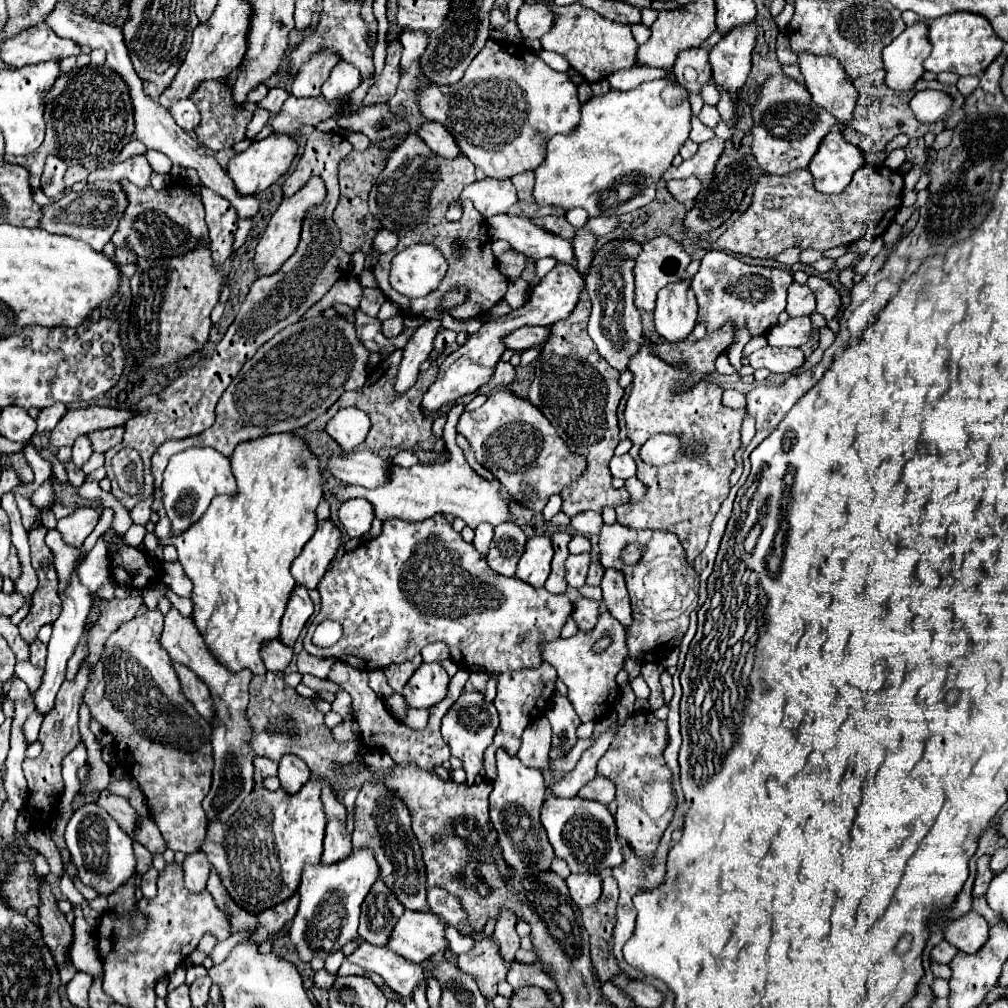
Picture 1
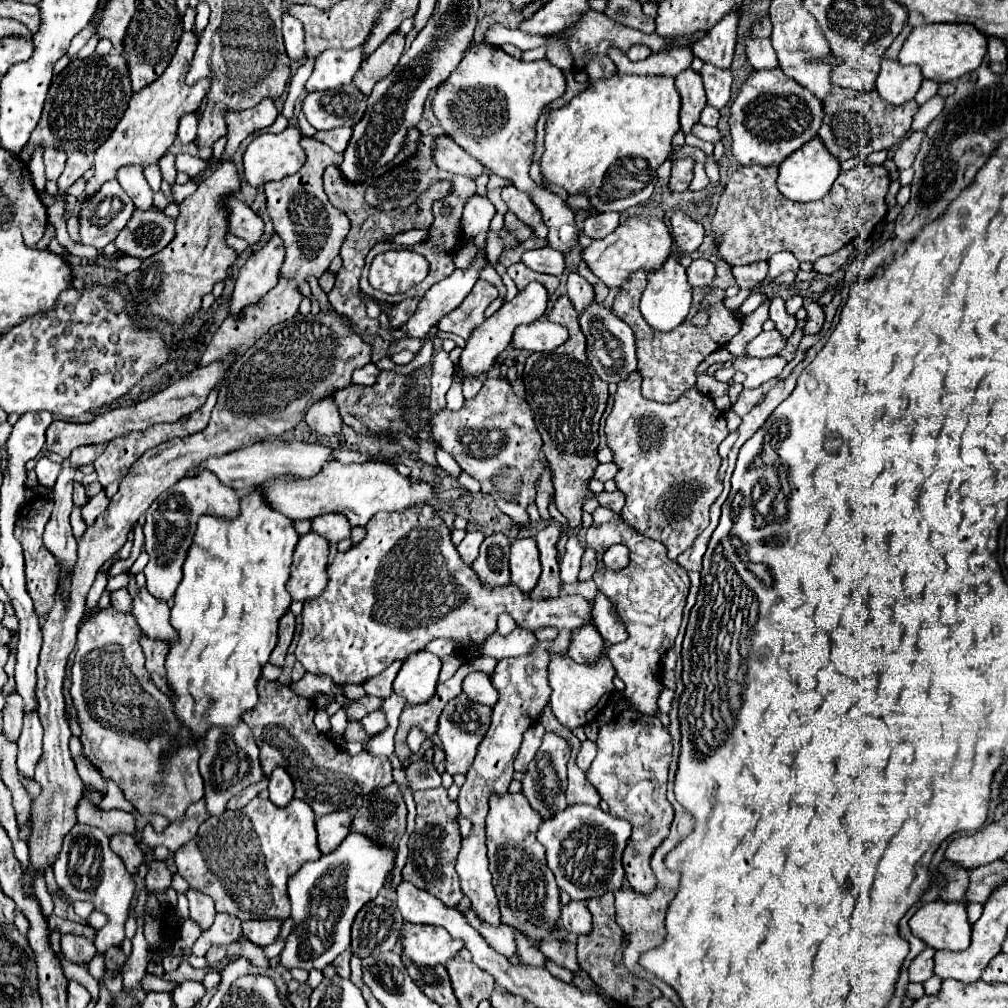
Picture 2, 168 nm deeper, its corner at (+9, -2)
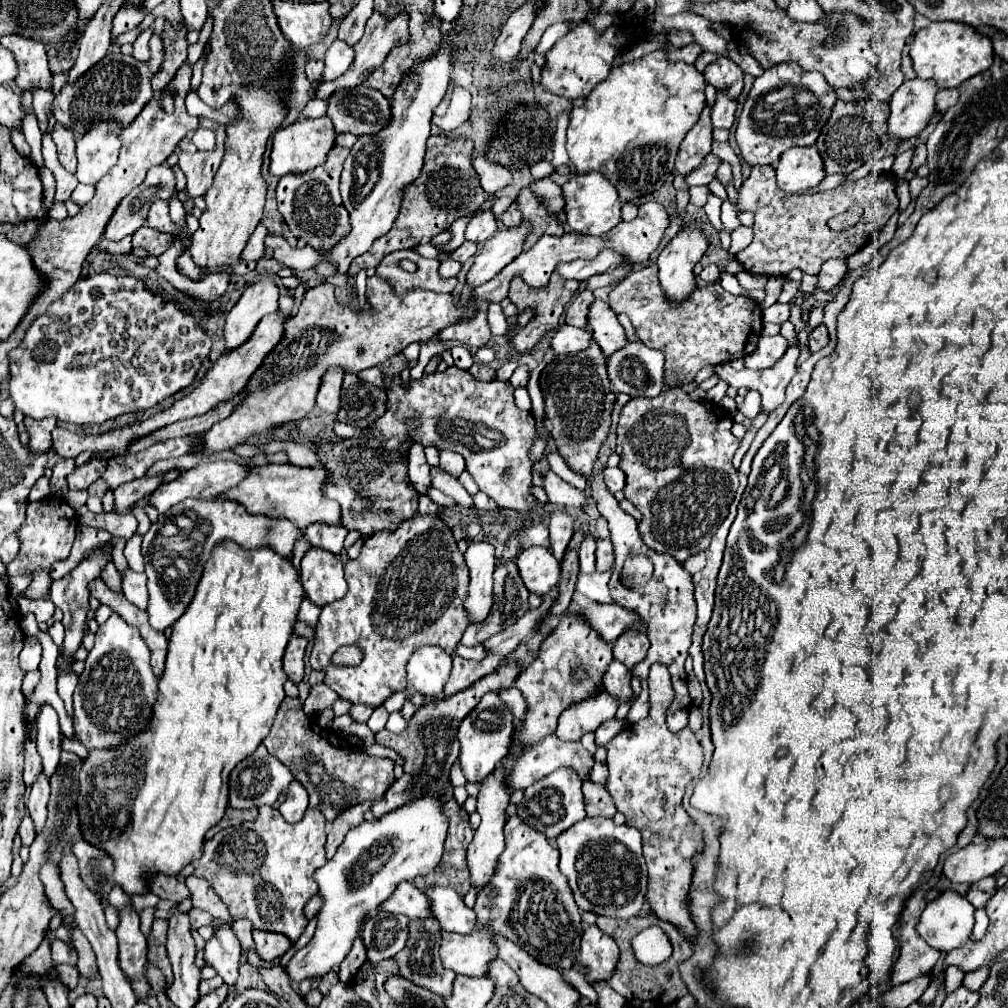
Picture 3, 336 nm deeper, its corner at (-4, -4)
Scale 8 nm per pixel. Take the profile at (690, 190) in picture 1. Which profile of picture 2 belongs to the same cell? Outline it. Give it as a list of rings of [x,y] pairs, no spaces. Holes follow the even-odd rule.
[[[693,158],[673,160],[673,170],[671,170],[671,178],[669,178],[671,190],[685,192],[689,188],[689,182],[693,180],[693,166],[695,166]]]

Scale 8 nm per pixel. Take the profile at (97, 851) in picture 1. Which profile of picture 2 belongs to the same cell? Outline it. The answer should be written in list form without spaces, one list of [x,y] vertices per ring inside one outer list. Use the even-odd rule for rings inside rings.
[[[75,824],[75,828],[65,836],[63,850],[55,862],[55,880],[67,892],[71,900],[89,900],[95,904],[97,912],[107,916],[107,924],[97,932],[95,946],[97,948],[121,948],[125,940],[125,922],[129,918],[131,900],[135,896],[135,880],[129,872],[125,872],[123,862],[109,848],[109,838],[103,830],[95,826]]]

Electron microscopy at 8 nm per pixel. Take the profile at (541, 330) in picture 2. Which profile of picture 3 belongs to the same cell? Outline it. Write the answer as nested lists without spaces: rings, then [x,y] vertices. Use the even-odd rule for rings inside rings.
[[[562,324],[550,338],[550,348],[554,350],[554,354],[572,354],[584,350],[590,344],[590,340],[592,340],[590,330]]]

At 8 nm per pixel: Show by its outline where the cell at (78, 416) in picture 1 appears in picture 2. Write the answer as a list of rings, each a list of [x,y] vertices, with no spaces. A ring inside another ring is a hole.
[[[231,364],[199,366],[193,372],[189,372],[187,376],[169,384],[165,390],[153,394],[149,400],[139,402],[135,406],[125,406],[125,408],[111,410],[107,414],[99,414],[89,424],[73,424],[73,422],[63,422],[63,420],[53,420],[51,426],[47,428],[47,450],[59,454],[61,458],[69,458],[71,452],[79,446],[105,444],[105,442],[111,442],[115,436],[125,436],[129,432],[147,430],[149,426],[157,424],[157,422],[175,422],[175,420],[183,418],[187,412],[193,412],[195,408],[199,408],[199,404],[203,404],[203,400],[207,400],[209,392],[213,388],[217,388],[219,382],[223,382],[225,372],[229,368],[231,368]]]

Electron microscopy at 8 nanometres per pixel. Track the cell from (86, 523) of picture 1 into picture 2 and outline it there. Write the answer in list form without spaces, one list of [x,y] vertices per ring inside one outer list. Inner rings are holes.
[[[101,490],[97,496],[93,496],[87,506],[83,506],[83,520],[89,524],[95,522],[95,518],[109,506],[109,498],[105,496],[105,490]]]

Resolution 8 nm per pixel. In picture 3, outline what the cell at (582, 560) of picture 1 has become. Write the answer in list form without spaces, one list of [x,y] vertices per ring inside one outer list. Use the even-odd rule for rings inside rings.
[[[586,536],[580,546],[580,572],[582,574],[594,572],[594,552],[596,552],[596,540],[592,536]]]

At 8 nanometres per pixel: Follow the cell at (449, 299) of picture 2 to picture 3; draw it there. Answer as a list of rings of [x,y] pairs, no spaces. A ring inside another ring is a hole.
[[[522,222],[520,230],[496,232],[488,242],[484,242],[482,252],[476,256],[472,268],[466,274],[466,286],[470,290],[492,280],[510,260],[522,252],[522,242],[528,234],[528,224]]]

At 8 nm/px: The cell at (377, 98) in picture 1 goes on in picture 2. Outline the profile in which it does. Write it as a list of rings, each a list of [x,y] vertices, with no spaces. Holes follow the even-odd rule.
[[[395,30],[367,60],[363,60],[359,72],[355,74],[355,80],[353,84],[365,94],[369,96],[373,86],[389,76],[395,68],[395,64],[399,62],[399,56],[403,54],[403,48],[405,48],[405,34]]]

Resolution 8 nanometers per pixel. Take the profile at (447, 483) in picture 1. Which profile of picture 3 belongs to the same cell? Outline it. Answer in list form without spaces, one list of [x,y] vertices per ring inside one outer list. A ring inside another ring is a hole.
[[[266,464],[260,470],[252,470],[240,486],[228,490],[224,498],[238,500],[250,514],[264,514],[270,518],[288,518],[296,528],[304,530],[312,522],[342,524],[340,506],[324,496],[328,482],[326,468],[300,468],[294,464]]]

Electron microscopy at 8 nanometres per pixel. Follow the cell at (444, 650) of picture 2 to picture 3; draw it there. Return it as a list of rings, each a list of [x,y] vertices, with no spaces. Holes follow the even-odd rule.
[[[498,558],[496,562],[496,572],[494,572],[494,604],[492,610],[488,614],[488,618],[480,624],[470,624],[462,636],[464,646],[474,646],[476,642],[484,642],[486,638],[498,634],[500,630],[508,628],[512,622],[516,622],[516,618],[520,618],[520,614],[524,614],[528,610],[528,590],[518,574],[518,566],[514,560],[504,562],[502,558]]]

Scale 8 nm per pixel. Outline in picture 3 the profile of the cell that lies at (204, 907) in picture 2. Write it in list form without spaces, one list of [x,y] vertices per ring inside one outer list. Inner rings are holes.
[[[212,918],[210,926],[214,928],[214,936],[206,942],[204,960],[224,978],[224,984],[232,986],[238,978],[238,964],[242,956],[240,942],[226,920]]]

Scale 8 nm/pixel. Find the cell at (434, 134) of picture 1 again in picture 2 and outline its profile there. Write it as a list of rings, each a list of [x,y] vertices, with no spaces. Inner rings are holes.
[[[441,136],[435,140],[437,150],[435,150],[435,164],[451,174],[461,174],[471,180],[475,180],[479,174],[483,174],[483,166],[479,160],[469,156],[463,148],[459,148],[451,138]]]

